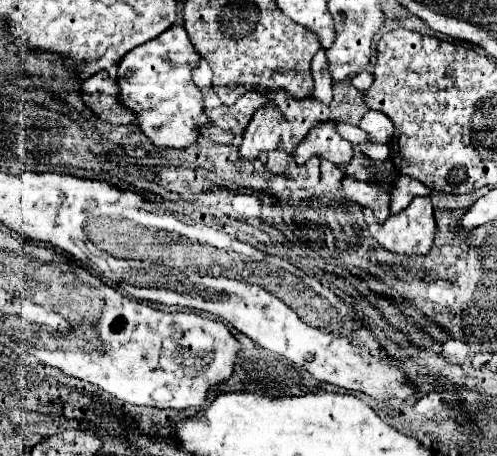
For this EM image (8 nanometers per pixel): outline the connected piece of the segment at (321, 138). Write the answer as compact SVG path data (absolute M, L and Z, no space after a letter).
M327 121L311 129L293 155L297 165L305 165L311 157L319 157L335 163L337 167L345 167L353 157L353 145L337 135L335 123Z

